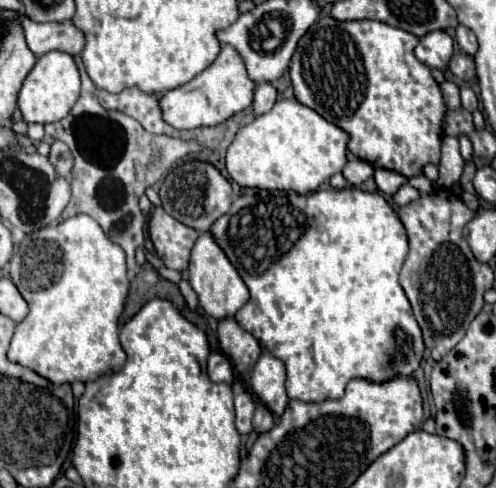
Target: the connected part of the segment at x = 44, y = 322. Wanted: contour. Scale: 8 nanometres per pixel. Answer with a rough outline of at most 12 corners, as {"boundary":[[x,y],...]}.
{"boundary":[[89,215],[57,223],[57,283],[33,291],[7,357],[85,383],[127,357],[125,251]]}

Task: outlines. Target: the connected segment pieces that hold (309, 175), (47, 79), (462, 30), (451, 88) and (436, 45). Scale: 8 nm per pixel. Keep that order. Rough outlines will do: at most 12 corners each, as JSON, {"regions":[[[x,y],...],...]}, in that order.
{"regions":[[[281,99],[237,131],[241,187],[309,193],[343,171],[349,133]],[[41,55],[23,81],[27,123],[61,121],[79,99],[75,59]],[[459,25],[455,41],[467,55],[475,55],[479,45],[471,29]],[[443,81],[441,93],[447,107],[459,109],[459,87],[451,81]],[[445,31],[421,37],[415,55],[431,69],[447,69],[453,39]]]}

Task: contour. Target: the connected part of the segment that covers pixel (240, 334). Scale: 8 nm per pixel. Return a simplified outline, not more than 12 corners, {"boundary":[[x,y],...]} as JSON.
{"boundary":[[233,317],[219,321],[223,353],[239,373],[261,355],[259,341]]}

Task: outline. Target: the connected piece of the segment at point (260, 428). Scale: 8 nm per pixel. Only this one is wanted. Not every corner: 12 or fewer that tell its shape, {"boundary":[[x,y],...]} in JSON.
{"boundary":[[263,403],[255,407],[253,427],[265,433],[275,423],[273,413]]}

